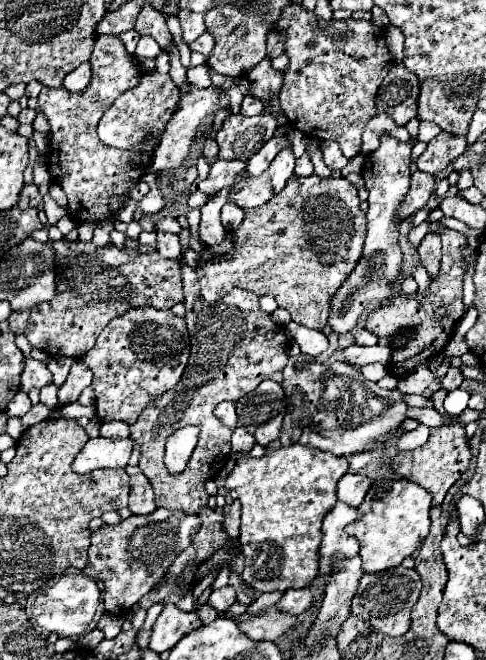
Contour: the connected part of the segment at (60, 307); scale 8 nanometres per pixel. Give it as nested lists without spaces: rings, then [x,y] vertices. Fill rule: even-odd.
[[[66,238],[58,242],[50,242],[48,246],[54,248],[56,252],[56,274],[58,274],[56,296],[54,300],[36,304],[36,308],[32,308],[24,336],[34,348],[40,348],[54,358],[60,358],[60,356],[82,358],[88,350],[94,348],[96,336],[100,336],[104,326],[112,318],[122,316],[130,308],[152,306],[158,310],[170,310],[174,304],[184,300],[180,262],[168,260],[160,256],[158,252],[154,254],[140,254],[140,252],[130,252],[130,250],[126,252],[126,248],[116,248],[114,244],[96,246],[92,242],[80,242],[80,240],[68,242]]]

